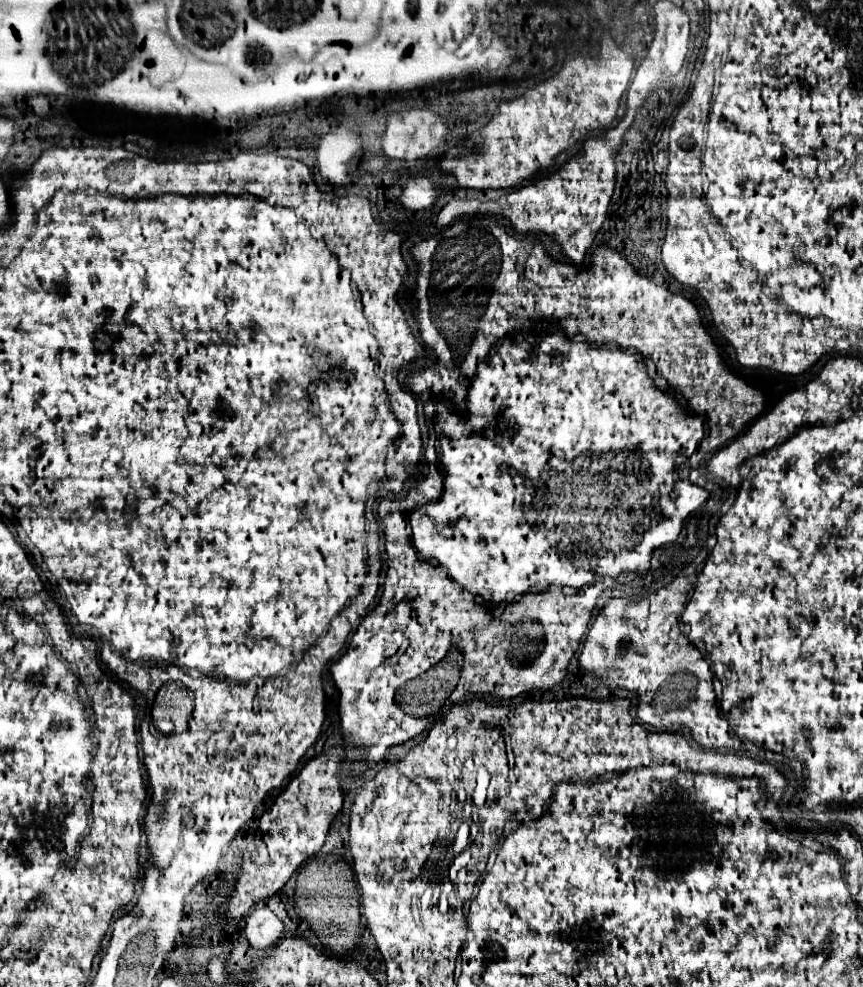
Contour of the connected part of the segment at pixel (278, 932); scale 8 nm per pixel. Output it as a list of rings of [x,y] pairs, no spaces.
[[[259,903],[247,917],[245,933],[255,951],[267,951],[283,937],[283,923],[267,909],[265,903]]]

